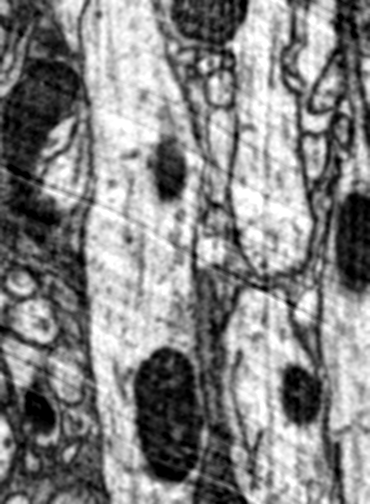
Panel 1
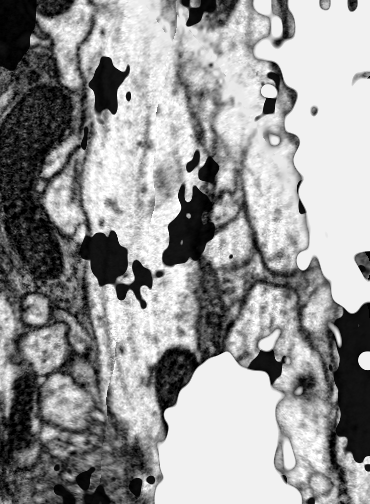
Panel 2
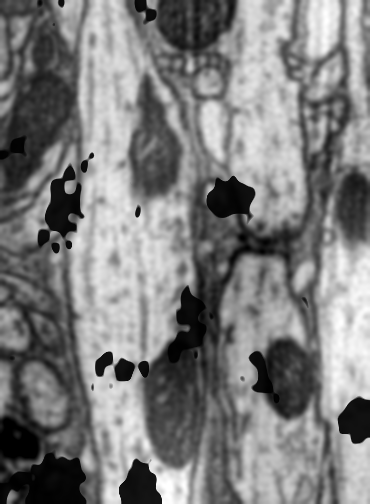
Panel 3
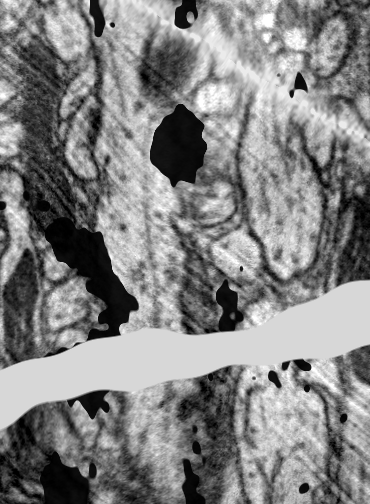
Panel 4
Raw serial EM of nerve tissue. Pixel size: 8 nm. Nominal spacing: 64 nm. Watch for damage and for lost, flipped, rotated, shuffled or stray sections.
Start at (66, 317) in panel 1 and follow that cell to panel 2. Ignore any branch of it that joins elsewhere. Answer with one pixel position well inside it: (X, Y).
(80, 371)

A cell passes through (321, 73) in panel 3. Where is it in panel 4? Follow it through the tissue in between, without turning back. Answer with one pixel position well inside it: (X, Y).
(328, 49)

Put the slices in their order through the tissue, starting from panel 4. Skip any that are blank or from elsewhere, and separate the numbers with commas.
4, 2, 1, 3

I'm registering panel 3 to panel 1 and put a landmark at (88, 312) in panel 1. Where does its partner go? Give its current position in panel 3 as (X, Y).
(78, 326)

